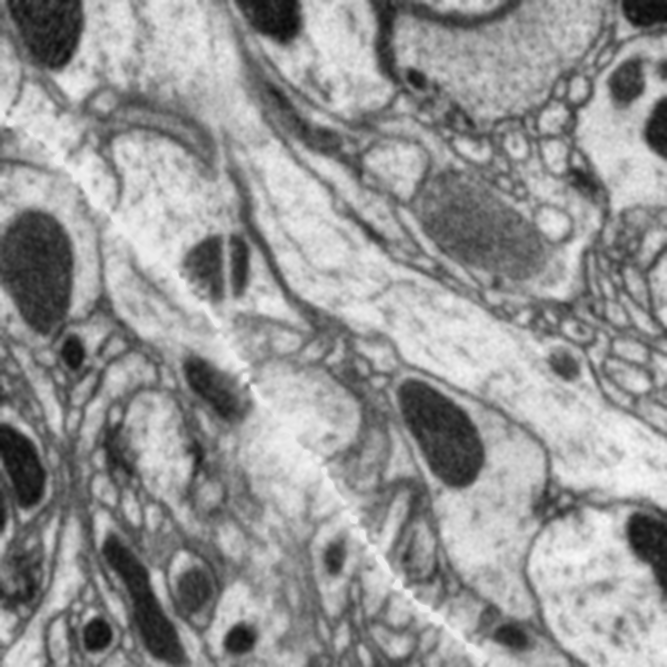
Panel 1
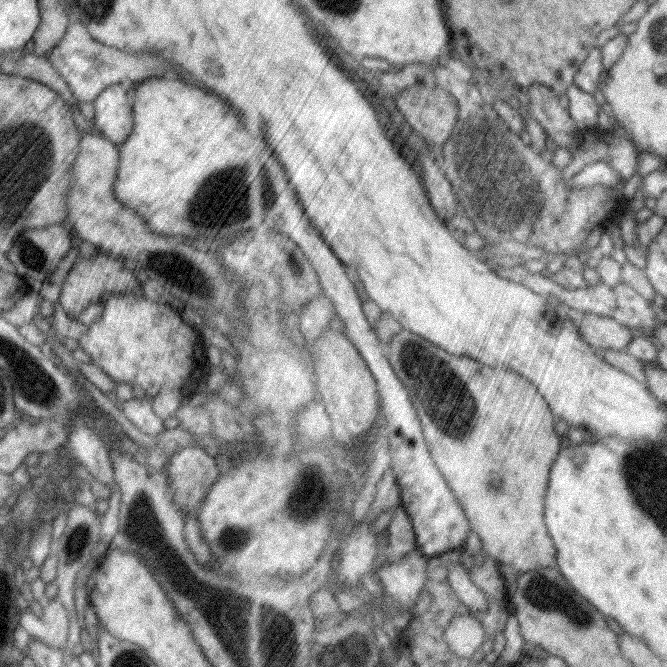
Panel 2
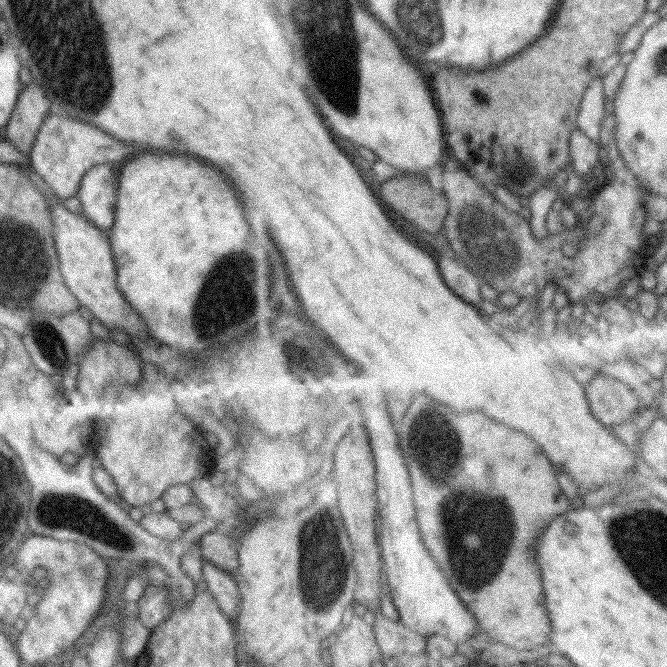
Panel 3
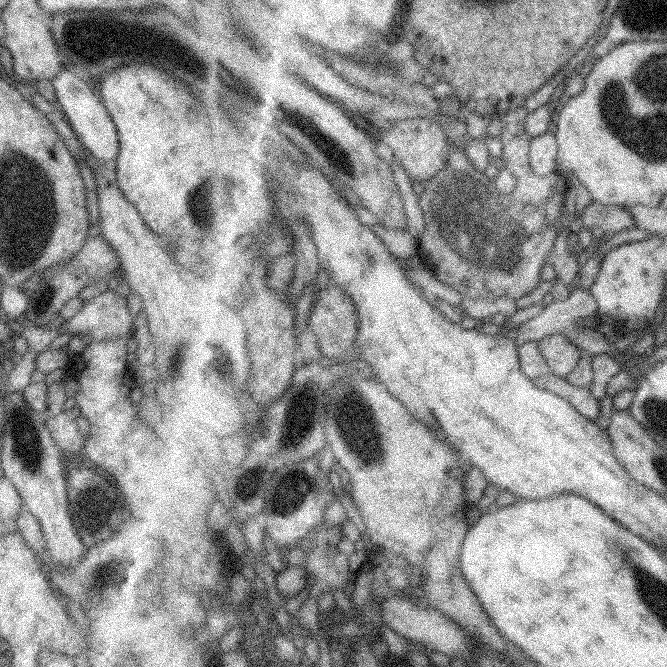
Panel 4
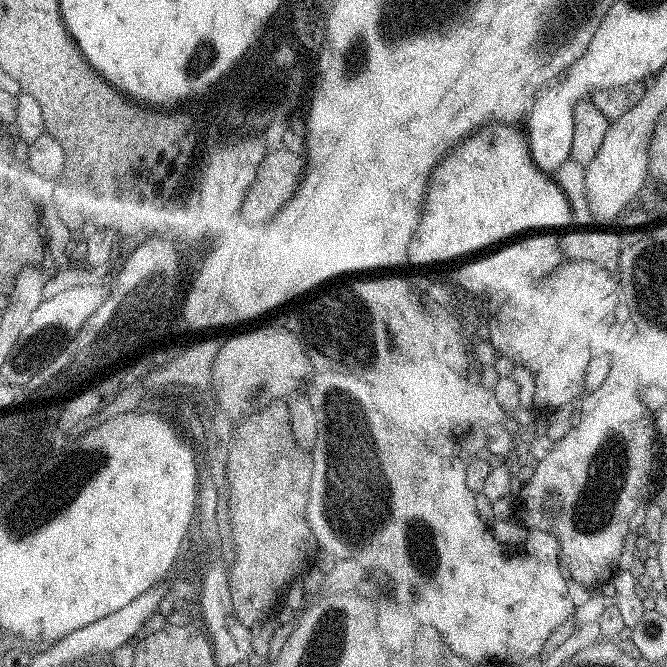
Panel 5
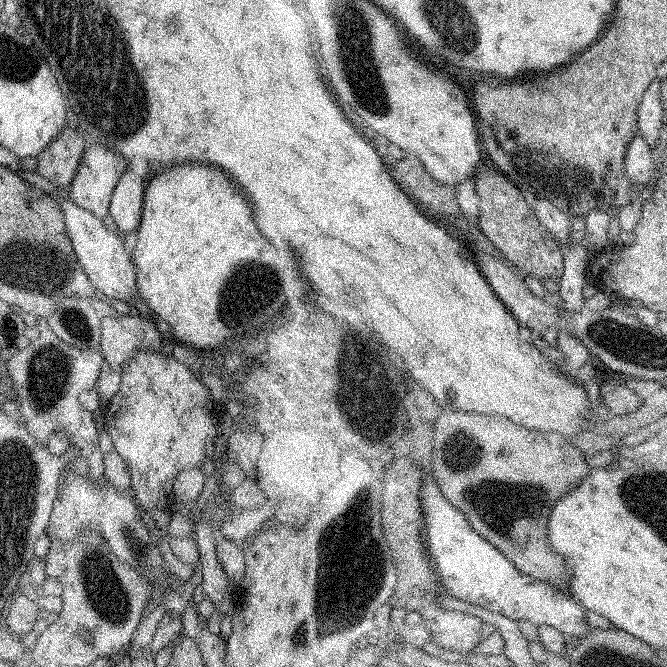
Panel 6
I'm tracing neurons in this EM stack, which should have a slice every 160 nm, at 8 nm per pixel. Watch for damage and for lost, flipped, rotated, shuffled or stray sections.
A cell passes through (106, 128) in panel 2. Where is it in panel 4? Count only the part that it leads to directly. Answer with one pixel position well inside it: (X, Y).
(93, 123)

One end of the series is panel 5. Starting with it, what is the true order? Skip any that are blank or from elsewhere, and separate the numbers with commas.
5, 6, 3, 2, 1, 4

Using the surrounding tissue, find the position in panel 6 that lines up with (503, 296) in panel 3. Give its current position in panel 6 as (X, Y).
(537, 299)

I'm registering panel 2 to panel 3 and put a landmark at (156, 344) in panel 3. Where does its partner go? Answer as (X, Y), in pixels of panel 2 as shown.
(132, 244)

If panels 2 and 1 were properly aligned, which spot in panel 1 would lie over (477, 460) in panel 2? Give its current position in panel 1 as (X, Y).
(464, 501)

